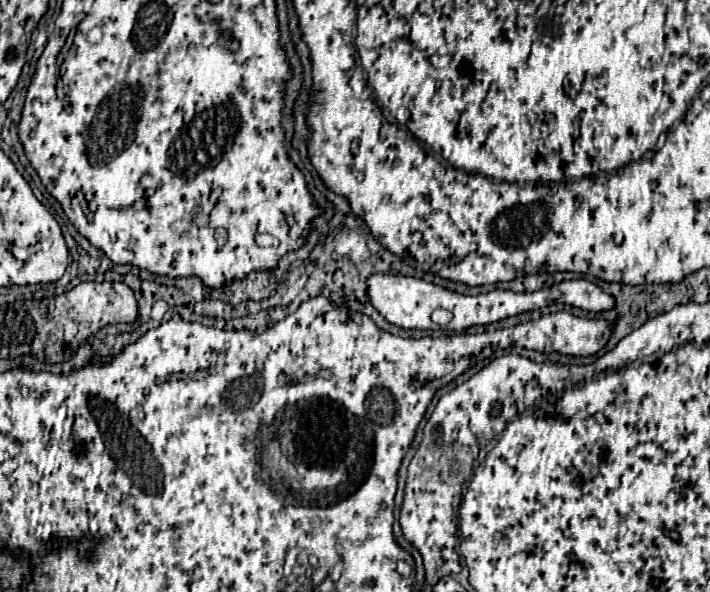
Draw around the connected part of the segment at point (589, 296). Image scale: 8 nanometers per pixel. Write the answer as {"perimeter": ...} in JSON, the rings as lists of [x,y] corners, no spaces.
{"perimeter":[[[571,279],[560,283],[562,300],[567,305],[579,307],[583,311],[599,313],[615,307],[615,297],[605,293],[599,285],[591,283],[587,279]]]}

